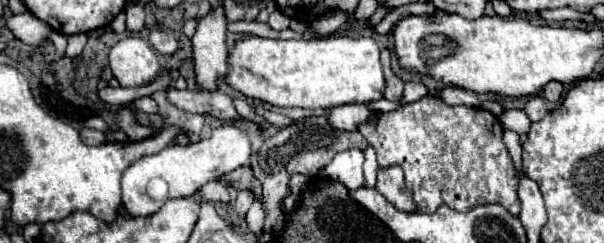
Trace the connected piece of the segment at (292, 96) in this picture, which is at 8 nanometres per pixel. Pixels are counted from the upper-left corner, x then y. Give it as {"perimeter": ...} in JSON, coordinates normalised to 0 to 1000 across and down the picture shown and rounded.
{"perimeter":[[[404,148],[381,206],[381,296],[371,337],[414,412],[434,412],[460,444],[533,444],[546,453],[563,428],[613,420],[632,403],[636,305],[629,272],[629,206],[616,156],[536,148],[530,165],[444,165],[430,148]]]}

